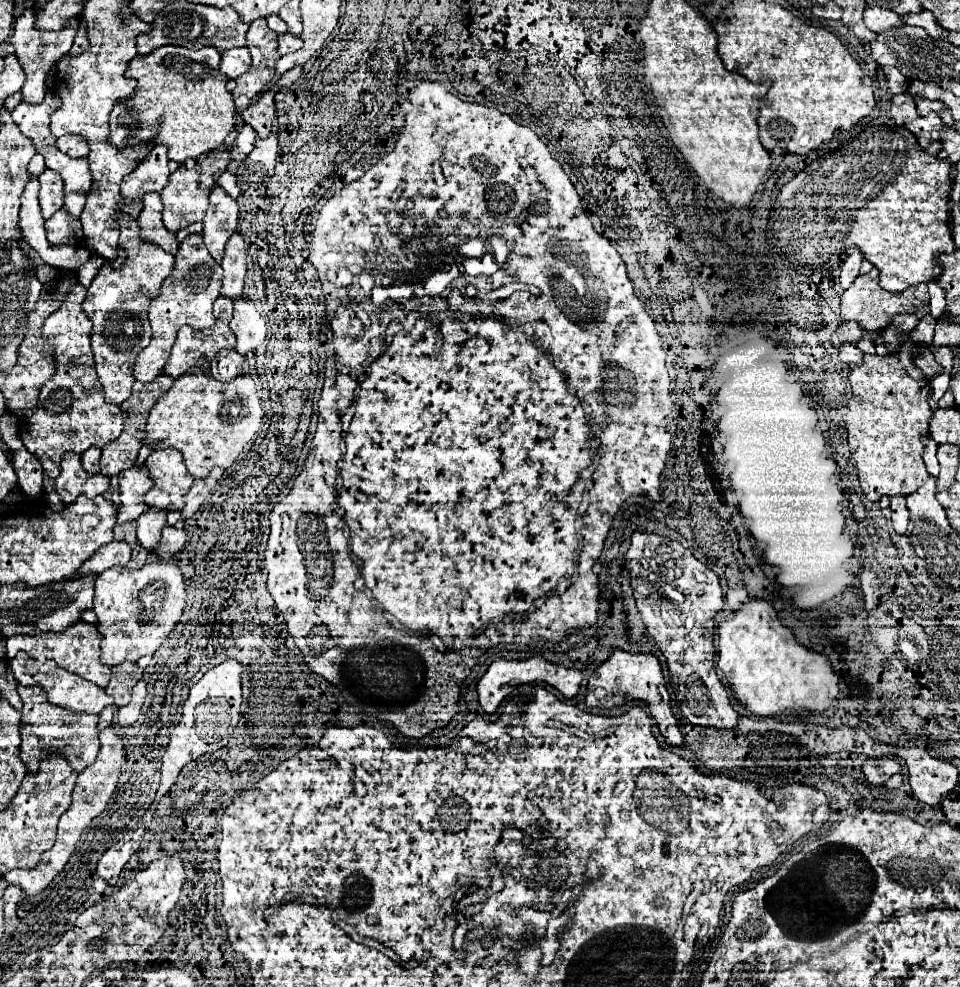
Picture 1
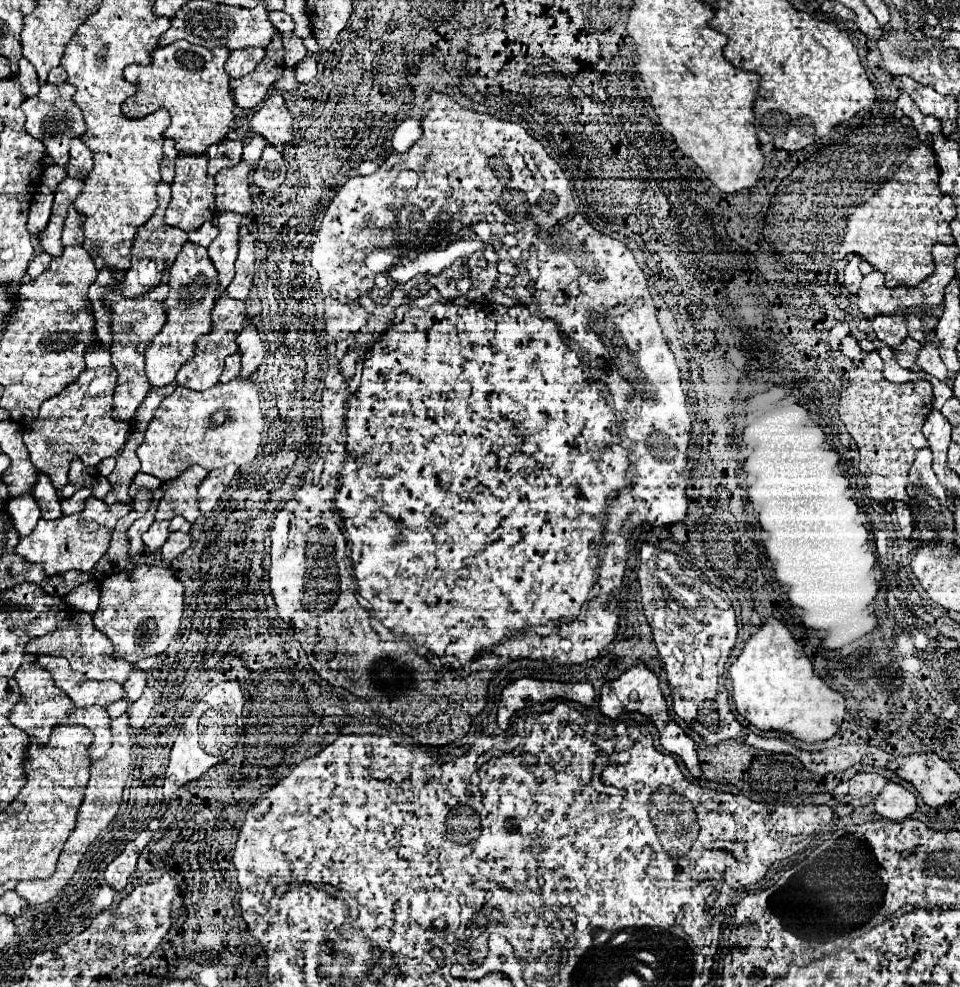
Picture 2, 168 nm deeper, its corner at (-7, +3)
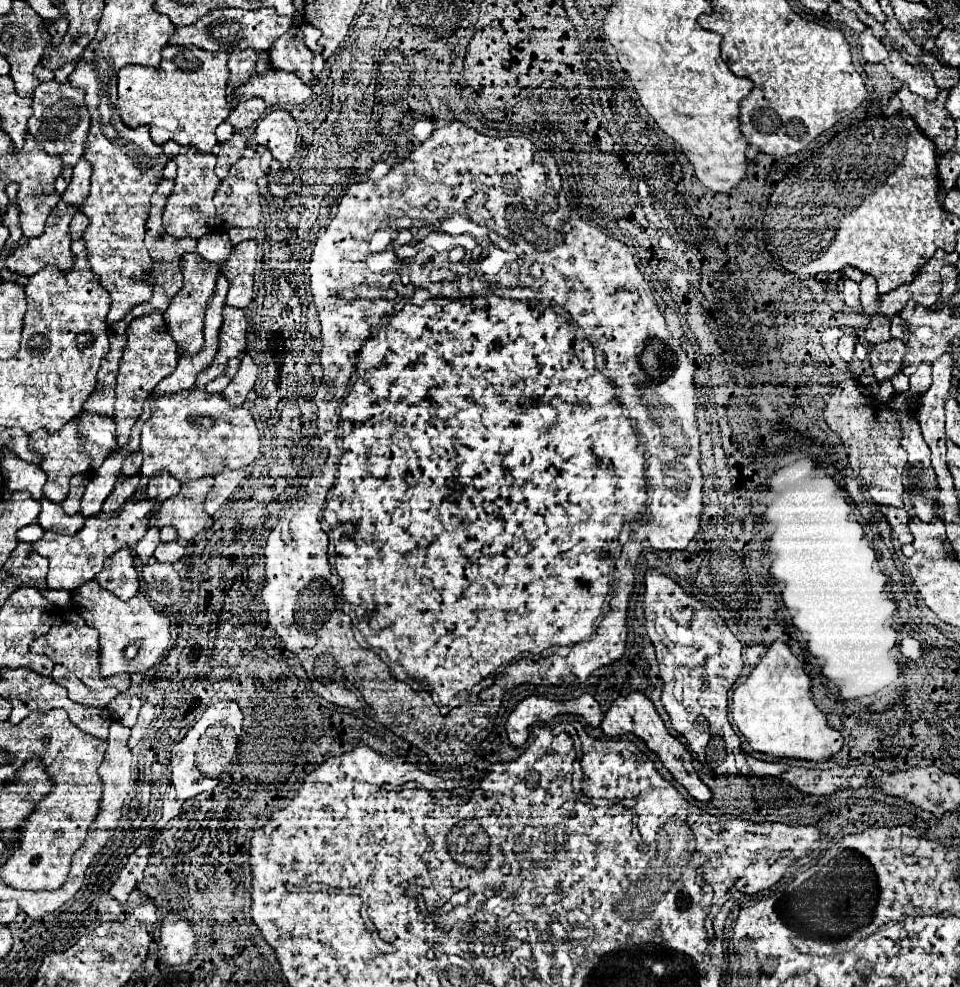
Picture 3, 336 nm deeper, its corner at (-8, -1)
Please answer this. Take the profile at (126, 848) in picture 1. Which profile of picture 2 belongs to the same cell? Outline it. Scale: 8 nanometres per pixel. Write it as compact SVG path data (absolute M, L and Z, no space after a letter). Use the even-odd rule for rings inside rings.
M138 835L132 843L126 845L126 849L108 865L104 877L106 877L106 883L110 887L114 887L116 891L122 891L128 883L128 877L132 875L134 867L136 867L136 861L138 861L138 855L144 851L148 843L148 835Z

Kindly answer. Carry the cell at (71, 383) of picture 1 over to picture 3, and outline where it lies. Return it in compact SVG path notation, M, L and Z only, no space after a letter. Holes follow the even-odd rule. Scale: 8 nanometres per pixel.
M81 411L79 417L67 421L59 431L47 433L47 431L35 431L31 433L31 447L43 455L41 469L47 475L47 483L43 487L43 495L55 503L61 503L67 497L69 491L69 479L75 473L91 473L103 461L107 459L107 453L111 453L117 447L115 439L115 419L107 415L91 415L89 411Z

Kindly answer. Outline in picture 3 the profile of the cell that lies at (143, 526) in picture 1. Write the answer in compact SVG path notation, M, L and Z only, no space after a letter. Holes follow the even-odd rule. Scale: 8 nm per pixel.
M149 527L147 533L145 533L145 537L135 545L135 553L137 553L137 555L141 557L141 561L145 563L145 561L153 555L153 551L155 551L159 545L161 545L159 529L157 529L157 527Z

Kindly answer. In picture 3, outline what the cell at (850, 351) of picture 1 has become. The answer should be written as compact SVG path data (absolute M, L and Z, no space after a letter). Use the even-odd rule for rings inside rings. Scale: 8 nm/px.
M843 335L843 337L839 339L839 345L837 345L837 351L839 351L841 359L849 363L849 361L851 361L851 359L855 357L855 339L853 339L851 335Z

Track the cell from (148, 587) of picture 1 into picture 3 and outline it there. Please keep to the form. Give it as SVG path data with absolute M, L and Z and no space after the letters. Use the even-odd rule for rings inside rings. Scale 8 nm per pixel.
M89 581L73 591L73 607L89 627L99 631L103 677L147 671L169 649L171 619L165 611L155 609L145 593L137 593L129 601L121 601L117 595L99 587L95 581Z

